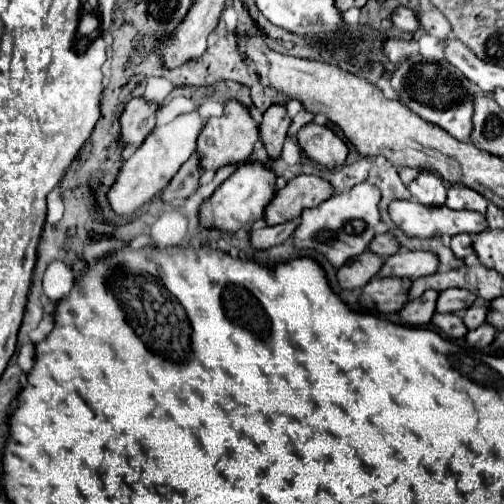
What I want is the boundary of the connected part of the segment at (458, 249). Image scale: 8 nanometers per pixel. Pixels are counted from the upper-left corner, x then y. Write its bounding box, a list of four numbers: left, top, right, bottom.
[451,233,473,259]

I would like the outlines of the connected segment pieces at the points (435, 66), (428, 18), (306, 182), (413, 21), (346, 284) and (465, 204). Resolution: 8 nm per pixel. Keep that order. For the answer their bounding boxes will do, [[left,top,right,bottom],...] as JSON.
[[391,55,473,141],[419,9,451,43],[265,175,333,225],[391,7,419,33],[337,251,385,289],[445,187,487,213]]

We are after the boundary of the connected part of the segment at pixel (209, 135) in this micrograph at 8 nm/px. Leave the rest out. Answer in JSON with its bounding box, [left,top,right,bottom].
[197,99,259,169]

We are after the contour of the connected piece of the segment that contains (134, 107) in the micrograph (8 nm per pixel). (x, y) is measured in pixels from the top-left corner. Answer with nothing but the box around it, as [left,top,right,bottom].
[121,97,161,145]

